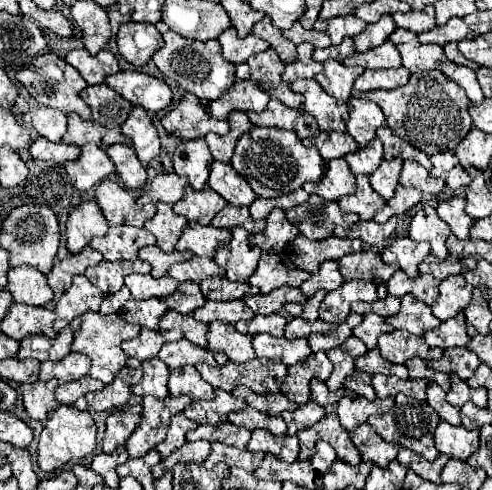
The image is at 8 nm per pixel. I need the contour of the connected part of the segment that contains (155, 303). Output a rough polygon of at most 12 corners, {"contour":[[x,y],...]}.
{"contour":[[129,299],[119,315],[159,331],[161,299]]}

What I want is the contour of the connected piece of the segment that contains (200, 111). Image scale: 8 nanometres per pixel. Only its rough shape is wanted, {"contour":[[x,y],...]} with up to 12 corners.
{"contour":[[187,93],[161,119],[179,139],[225,135],[227,121]]}

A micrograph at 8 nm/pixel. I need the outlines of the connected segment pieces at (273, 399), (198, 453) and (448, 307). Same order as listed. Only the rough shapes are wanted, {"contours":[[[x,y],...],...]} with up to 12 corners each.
{"contours":[[[247,387],[233,395],[259,411],[279,415],[297,407],[281,393],[257,395]],[[207,441],[185,443],[169,459],[165,467],[175,463],[193,461],[203,463],[211,453]],[[463,275],[441,281],[433,315],[447,321],[471,303],[473,287]]]}

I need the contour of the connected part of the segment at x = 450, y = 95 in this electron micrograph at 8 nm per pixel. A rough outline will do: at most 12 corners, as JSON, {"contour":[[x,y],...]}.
{"contour":[[441,71],[413,73],[375,101],[391,131],[425,155],[453,151],[473,121]]}

